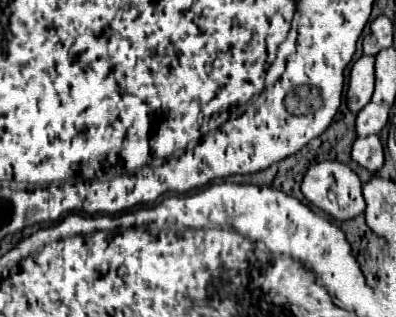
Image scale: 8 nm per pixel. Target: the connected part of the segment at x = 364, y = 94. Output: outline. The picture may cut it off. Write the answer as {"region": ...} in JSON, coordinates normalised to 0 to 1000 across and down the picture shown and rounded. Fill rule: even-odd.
{"region":[[[909,180],[884,218],[874,331],[899,363],[939,306],[939,192],[944,180]]]}

